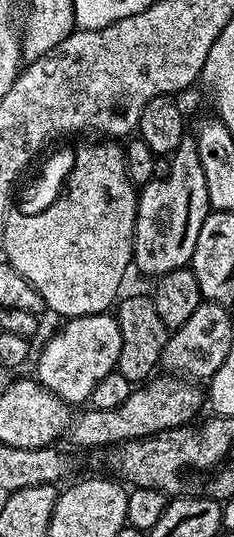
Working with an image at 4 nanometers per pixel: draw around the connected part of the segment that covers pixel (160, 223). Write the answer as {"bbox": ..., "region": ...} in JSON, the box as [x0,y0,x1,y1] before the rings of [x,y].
{"bbox":[133,137,211,277],"region":[[[187,137],[179,145],[179,149],[174,151],[171,158],[171,173],[163,180],[152,179],[148,184],[140,188],[137,197],[137,220],[135,221],[135,229],[133,230],[133,263],[145,275],[153,275],[152,277],[160,277],[171,273],[180,267],[189,267],[193,261],[193,254],[195,253],[195,241],[199,241],[199,229],[203,229],[203,221],[209,215],[211,210],[209,202],[207,201],[207,180],[203,178],[203,165],[199,161],[199,153],[197,152],[197,144],[192,138]]]}

